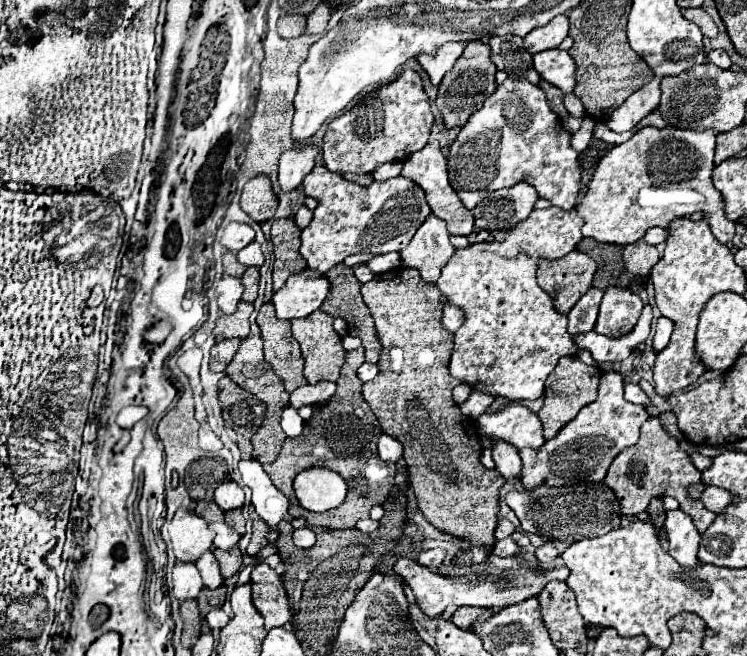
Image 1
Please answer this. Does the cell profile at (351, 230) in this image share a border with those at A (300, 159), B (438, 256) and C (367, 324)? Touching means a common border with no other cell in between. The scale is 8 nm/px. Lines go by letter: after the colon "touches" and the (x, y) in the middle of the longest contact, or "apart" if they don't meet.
A: touches (308, 173)
B: touches (414, 233)
C: touches (333, 266)

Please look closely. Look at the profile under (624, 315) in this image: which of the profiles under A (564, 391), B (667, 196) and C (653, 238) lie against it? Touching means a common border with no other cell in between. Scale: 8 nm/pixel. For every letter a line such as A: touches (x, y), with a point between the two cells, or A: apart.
A: apart
B: apart
C: apart

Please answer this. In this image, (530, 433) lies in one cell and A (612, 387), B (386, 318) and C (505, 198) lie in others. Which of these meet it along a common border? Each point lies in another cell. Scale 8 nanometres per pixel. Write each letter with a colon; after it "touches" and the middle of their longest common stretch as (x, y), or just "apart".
A: touches (533, 447)
B: touches (476, 427)
C: apart

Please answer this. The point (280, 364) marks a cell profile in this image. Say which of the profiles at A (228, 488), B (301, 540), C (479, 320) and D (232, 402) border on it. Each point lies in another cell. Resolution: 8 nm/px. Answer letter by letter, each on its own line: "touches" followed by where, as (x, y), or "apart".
A: apart
B: apart
C: apart
D: apart

